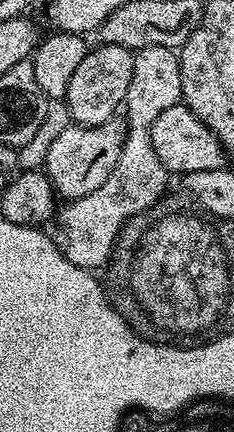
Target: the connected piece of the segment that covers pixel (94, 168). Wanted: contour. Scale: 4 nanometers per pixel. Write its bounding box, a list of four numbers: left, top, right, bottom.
[45,117,127,201]

